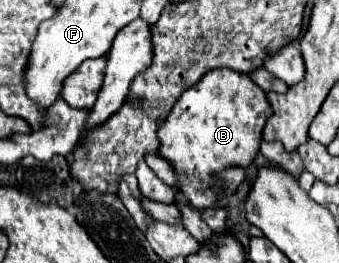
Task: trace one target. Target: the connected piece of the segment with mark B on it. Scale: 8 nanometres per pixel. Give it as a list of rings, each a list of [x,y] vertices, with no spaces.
[[[215,69],[209,71],[197,85],[191,85],[171,107],[171,113],[165,117],[161,127],[157,129],[159,151],[165,161],[169,161],[171,169],[177,177],[177,191],[187,197],[187,201],[197,209],[209,207],[227,207],[231,195],[243,181],[243,169],[255,159],[261,143],[261,131],[267,117],[273,115],[273,109],[249,75],[235,73],[231,69]]]

